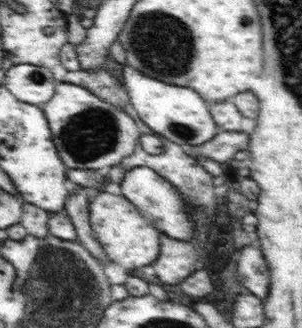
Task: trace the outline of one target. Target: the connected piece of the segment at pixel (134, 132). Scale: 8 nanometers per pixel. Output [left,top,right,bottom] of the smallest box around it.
[41,81,139,171]

